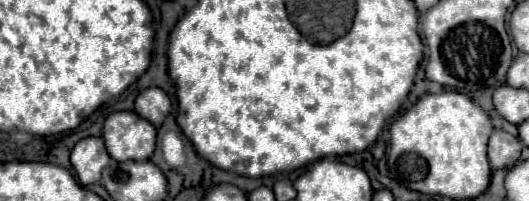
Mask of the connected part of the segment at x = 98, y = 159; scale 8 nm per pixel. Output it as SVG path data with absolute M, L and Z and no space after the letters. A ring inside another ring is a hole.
M87 137L81 139L71 149L71 165L77 173L77 179L81 185L91 185L101 181L101 171L109 165L111 157L105 153L105 143L101 137Z

